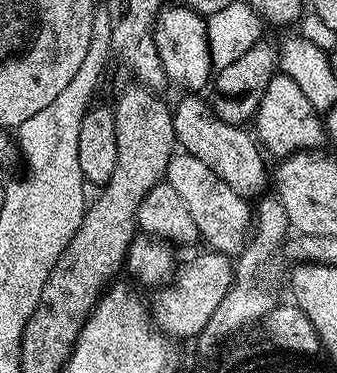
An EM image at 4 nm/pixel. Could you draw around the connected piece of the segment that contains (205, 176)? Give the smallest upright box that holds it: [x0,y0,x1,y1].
[165,152,253,256]

